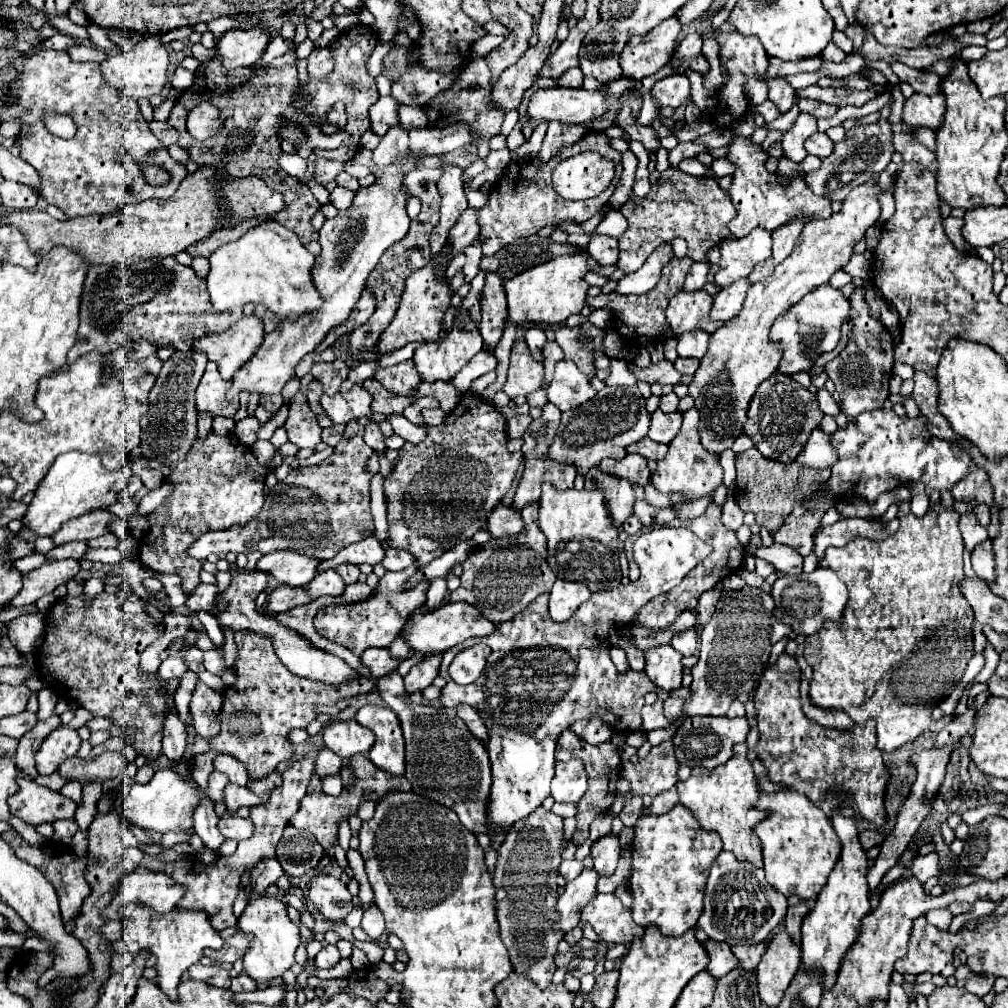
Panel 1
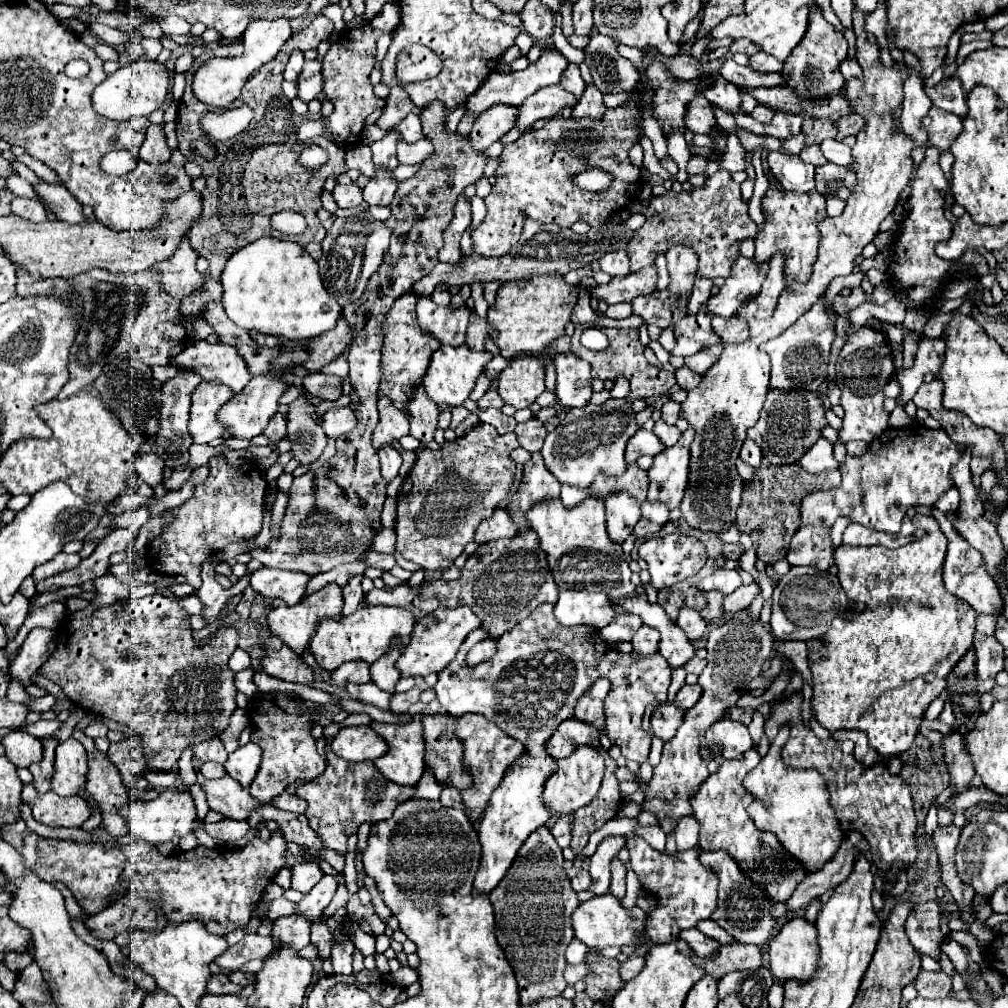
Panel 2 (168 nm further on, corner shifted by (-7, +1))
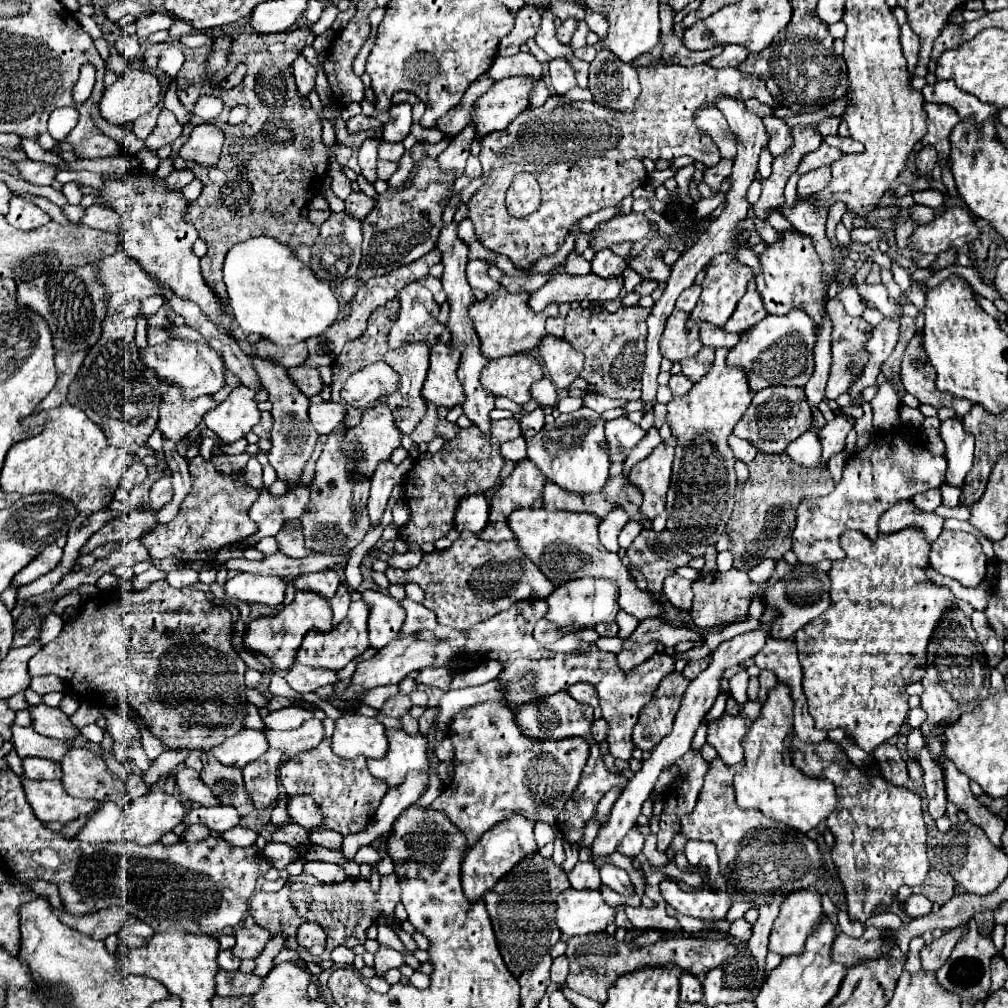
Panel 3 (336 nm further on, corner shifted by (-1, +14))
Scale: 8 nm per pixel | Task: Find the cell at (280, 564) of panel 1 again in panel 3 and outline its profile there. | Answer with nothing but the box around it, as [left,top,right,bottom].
[224,572,286,610]

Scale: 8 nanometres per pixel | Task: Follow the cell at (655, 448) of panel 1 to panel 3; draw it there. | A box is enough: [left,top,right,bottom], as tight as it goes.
[606,418,644,462]

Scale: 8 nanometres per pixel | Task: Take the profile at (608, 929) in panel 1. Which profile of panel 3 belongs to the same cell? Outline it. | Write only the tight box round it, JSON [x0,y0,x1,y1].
[556,888,614,936]

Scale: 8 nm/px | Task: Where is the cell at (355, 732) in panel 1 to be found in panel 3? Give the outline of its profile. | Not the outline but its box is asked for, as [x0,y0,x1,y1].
[332,714,388,760]

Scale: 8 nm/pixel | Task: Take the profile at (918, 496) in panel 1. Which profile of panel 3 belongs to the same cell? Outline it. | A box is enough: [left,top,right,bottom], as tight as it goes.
[930,530,986,588]

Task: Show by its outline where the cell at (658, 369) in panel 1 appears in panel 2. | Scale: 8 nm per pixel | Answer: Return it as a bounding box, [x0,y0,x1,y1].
[572,325,676,399]

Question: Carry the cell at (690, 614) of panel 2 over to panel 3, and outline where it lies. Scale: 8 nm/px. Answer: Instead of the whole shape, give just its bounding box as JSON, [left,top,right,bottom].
[664,574,692,610]

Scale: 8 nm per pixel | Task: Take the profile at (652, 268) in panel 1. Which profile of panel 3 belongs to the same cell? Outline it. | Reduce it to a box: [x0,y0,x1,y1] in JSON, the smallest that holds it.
[530,274,622,312]

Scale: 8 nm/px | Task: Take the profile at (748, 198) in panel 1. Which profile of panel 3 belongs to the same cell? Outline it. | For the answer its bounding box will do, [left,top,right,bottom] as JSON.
[756,232,826,334]

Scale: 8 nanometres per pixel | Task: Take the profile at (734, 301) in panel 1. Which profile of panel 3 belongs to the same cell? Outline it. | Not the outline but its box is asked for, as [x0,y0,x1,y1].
[700,324,738,348]

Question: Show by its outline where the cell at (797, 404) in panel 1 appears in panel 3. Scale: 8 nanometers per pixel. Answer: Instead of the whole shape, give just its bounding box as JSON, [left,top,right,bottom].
[734,386,812,454]

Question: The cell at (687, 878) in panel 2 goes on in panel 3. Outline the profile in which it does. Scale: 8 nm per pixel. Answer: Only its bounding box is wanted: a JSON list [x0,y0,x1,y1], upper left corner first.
[616,826,642,856]

